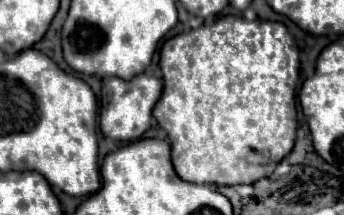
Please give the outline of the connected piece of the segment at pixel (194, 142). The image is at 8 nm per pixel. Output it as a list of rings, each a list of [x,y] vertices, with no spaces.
[[[223,16],[217,18],[209,26],[199,26],[191,32],[177,34],[163,42],[159,52],[159,66],[163,72],[163,94],[159,102],[153,108],[153,116],[159,122],[159,126],[167,132],[169,144],[171,144],[171,160],[175,166],[175,172],[179,178],[193,182],[193,184],[217,184],[217,186],[235,186],[235,184],[253,184],[261,178],[267,178],[273,174],[275,166],[293,150],[295,142],[295,130],[297,130],[297,110],[295,110],[295,90],[299,82],[299,50],[281,22],[267,22],[267,20],[255,20],[249,22],[241,16]]]

